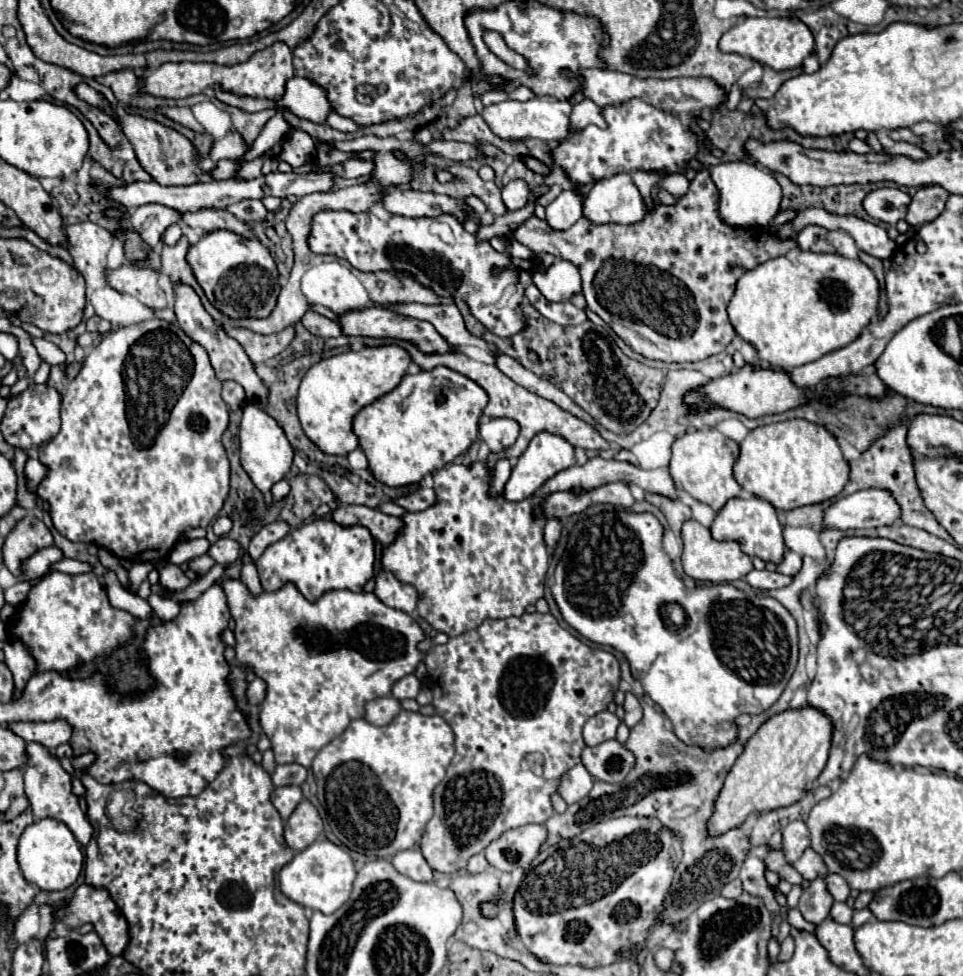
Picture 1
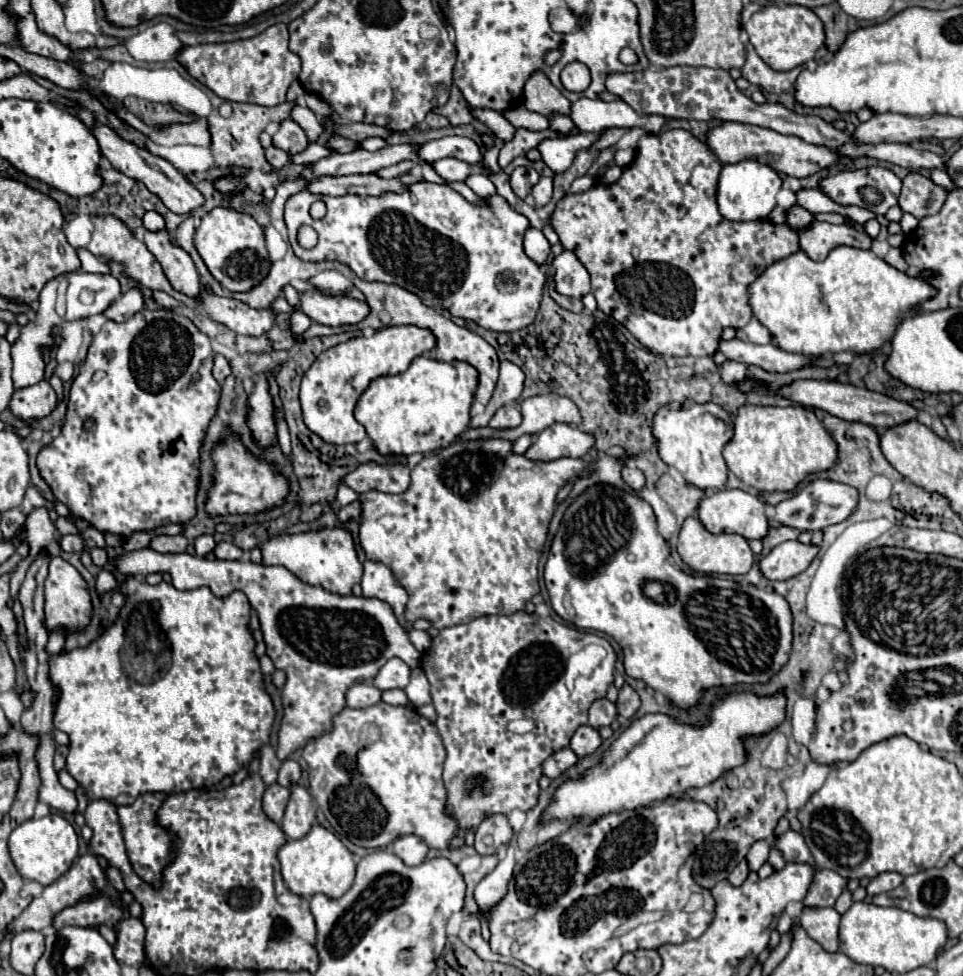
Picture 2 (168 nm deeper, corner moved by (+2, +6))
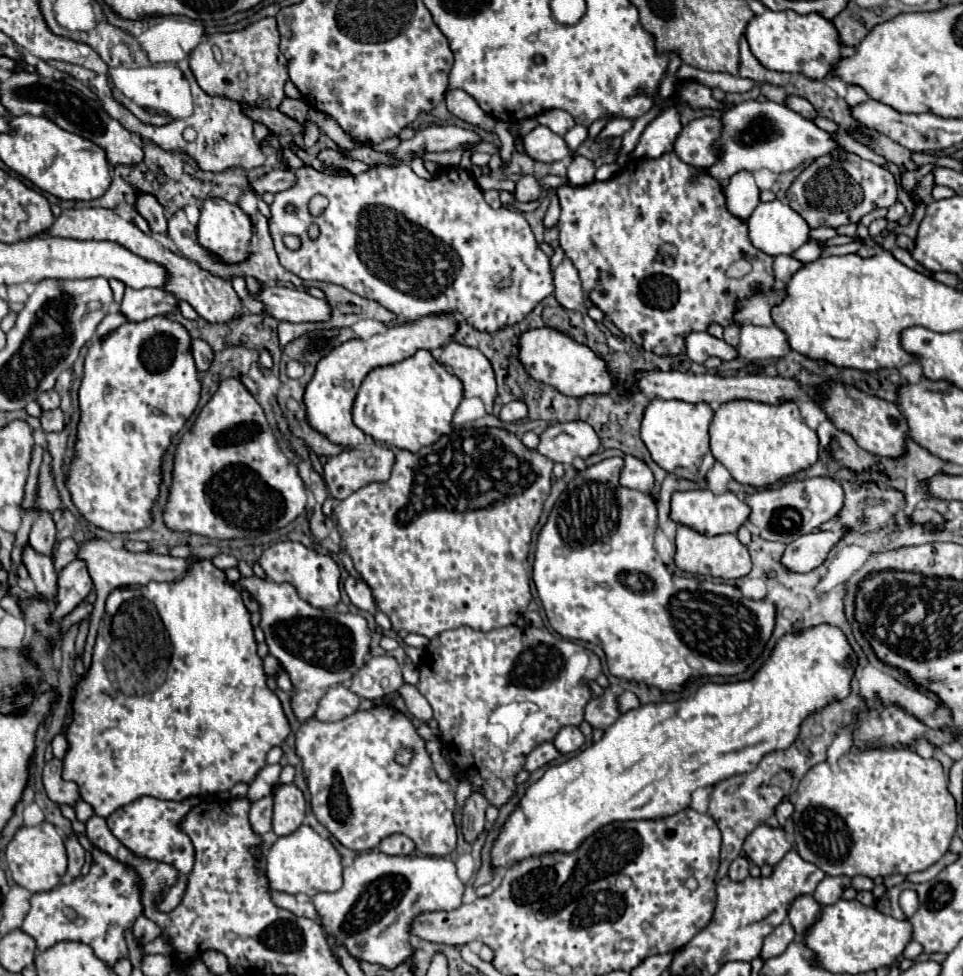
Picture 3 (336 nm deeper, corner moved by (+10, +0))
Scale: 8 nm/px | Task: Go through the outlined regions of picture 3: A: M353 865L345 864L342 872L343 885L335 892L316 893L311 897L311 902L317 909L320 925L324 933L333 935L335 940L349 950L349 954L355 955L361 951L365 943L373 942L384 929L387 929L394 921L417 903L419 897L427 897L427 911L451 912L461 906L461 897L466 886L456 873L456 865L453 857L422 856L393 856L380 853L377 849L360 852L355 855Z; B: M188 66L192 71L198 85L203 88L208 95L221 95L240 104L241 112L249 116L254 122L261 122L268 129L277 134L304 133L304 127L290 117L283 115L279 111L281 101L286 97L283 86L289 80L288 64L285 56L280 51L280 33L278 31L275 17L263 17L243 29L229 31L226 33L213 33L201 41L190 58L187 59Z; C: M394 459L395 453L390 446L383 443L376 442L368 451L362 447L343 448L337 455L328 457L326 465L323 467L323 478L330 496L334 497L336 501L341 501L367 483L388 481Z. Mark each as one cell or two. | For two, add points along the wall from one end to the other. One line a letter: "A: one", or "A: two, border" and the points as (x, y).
A: one
B: two, border (239, 103), (246, 102), (277, 108)
C: one

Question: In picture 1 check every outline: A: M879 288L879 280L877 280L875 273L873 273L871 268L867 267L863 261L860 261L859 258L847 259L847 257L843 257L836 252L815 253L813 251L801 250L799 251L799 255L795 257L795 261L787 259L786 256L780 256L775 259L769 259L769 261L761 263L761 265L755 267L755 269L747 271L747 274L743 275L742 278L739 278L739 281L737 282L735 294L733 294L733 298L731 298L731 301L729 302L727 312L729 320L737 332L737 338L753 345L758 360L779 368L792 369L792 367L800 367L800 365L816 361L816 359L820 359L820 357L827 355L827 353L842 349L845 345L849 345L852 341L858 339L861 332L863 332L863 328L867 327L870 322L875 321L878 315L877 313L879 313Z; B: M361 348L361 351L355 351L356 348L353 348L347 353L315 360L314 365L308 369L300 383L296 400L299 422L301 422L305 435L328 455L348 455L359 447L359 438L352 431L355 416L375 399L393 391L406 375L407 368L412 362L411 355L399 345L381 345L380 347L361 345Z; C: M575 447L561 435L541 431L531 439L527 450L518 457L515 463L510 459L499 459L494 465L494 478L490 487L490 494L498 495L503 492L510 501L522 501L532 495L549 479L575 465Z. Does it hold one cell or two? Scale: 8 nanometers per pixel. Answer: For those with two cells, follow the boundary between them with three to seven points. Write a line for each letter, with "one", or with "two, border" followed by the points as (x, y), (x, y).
A: one
B: one
C: two, border (514, 463), (509, 477), (502, 491)

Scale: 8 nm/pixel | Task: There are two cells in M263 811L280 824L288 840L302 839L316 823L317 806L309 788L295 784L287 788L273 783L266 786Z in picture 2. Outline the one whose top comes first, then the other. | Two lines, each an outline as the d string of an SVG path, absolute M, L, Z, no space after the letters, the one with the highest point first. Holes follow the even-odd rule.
M276 782L266 786L262 799L263 811L265 811L271 820L280 824L290 798L291 788L283 787Z
M295 784L280 826L288 840L302 839L316 823L317 806L309 788Z

